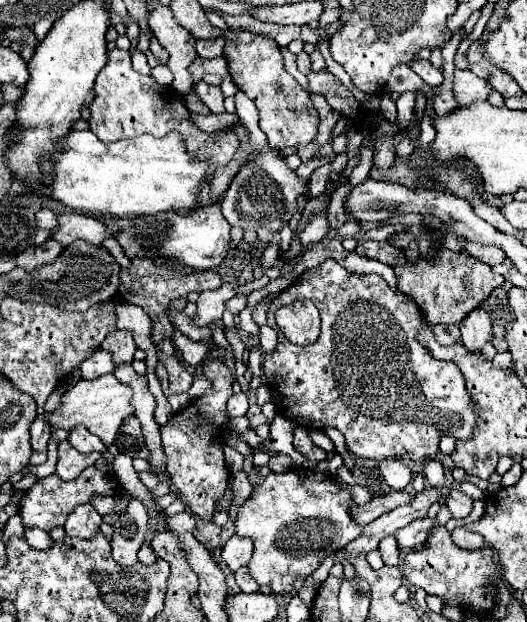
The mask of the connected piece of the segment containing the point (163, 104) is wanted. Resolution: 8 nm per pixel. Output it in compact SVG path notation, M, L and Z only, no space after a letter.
M113 49L109 53L107 65L101 69L97 81L95 81L95 99L89 107L91 111L91 131L103 142L117 141L117 139L134 138L143 133L149 133L153 137L165 137L165 133L177 131L185 137L187 151L197 157L211 159L209 173L213 173L217 167L229 163L233 159L233 153L237 151L237 135L235 133L223 133L215 143L213 135L207 135L199 131L189 121L189 109L185 101L181 101L181 95L171 91L171 87L159 85L151 75L141 75L131 67L131 53Z

